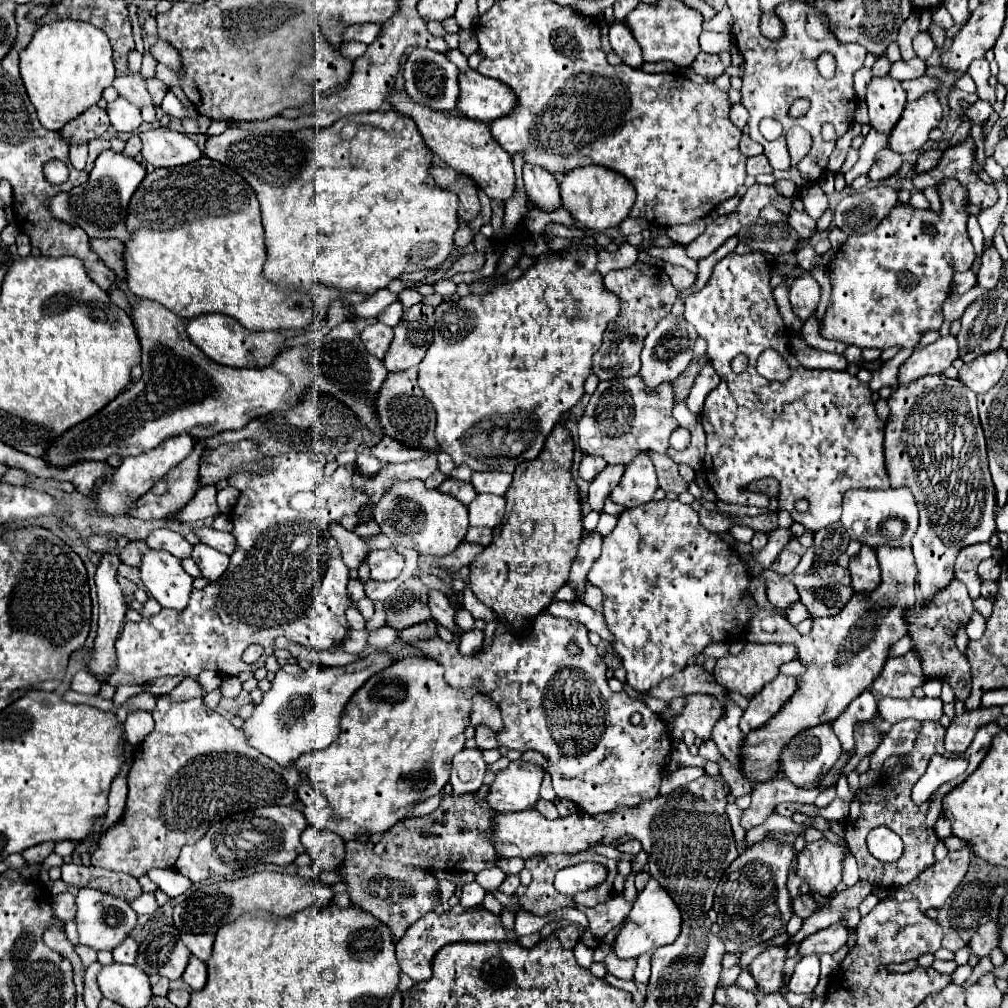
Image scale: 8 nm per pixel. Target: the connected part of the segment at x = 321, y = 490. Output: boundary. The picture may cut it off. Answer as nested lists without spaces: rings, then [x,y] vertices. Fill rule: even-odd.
[[[287,452],[261,456],[261,460],[265,460],[265,468],[259,472],[245,470],[229,478],[229,484],[241,492],[231,516],[231,534],[237,538],[237,550],[231,554],[229,568],[221,578],[209,582],[205,588],[193,590],[185,612],[169,612],[163,608],[157,616],[143,618],[141,622],[125,622],[117,638],[117,666],[109,674],[111,686],[145,684],[159,676],[183,674],[187,678],[197,678],[203,670],[227,676],[237,676],[245,670],[253,672],[263,664],[245,664],[241,660],[243,650],[251,644],[261,644],[265,648],[265,656],[269,656],[273,654],[273,640],[277,636],[287,636],[291,642],[303,644],[315,652],[341,644],[349,632],[349,624],[345,620],[345,608],[349,604],[349,568],[341,558],[335,538],[329,536],[327,540],[321,540],[321,532],[325,532],[331,522],[339,522],[347,512],[359,512],[363,506],[375,506],[395,480],[425,480],[437,472],[435,454],[417,462],[387,466],[375,476],[363,476],[355,466],[339,466],[333,476],[325,476],[323,456],[313,452]]]

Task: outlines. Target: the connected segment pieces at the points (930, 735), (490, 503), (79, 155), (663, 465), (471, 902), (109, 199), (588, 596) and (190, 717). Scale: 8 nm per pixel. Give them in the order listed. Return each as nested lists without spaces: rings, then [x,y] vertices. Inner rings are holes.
[[[939,722],[923,724],[923,728],[921,728],[921,732],[919,732],[919,738],[915,740],[913,750],[907,754],[907,756],[909,756],[909,768],[907,768],[905,772],[901,772],[897,778],[881,780],[881,782],[877,782],[875,786],[871,786],[871,788],[861,790],[861,792],[855,794],[855,798],[853,798],[853,802],[851,802],[851,812],[849,812],[847,820],[845,820],[845,842],[847,842],[849,852],[857,858],[861,880],[871,882],[875,888],[889,888],[889,890],[891,890],[891,888],[901,888],[901,886],[909,884],[913,878],[917,878],[927,866],[931,866],[931,864],[935,862],[935,858],[933,858],[933,848],[935,848],[935,844],[939,842],[939,838],[937,838],[937,834],[935,834],[935,822],[937,822],[937,818],[939,818],[941,812],[943,812],[941,800],[943,800],[943,796],[945,796],[947,792],[951,792],[957,784],[961,784],[971,772],[975,772],[975,768],[977,768],[977,766],[981,764],[981,760],[985,758],[989,746],[991,746],[993,736],[995,736],[999,730],[1001,730],[1001,728],[999,728],[995,722],[985,724],[985,728],[981,728],[981,730],[975,734],[971,746],[963,752],[963,756],[971,760],[971,764],[967,766],[967,770],[965,770],[961,776],[957,776],[955,780],[945,782],[945,784],[943,784],[925,804],[921,804],[921,806],[917,806],[917,804],[911,802],[911,788],[913,788],[913,784],[925,774],[925,768],[927,768],[929,758],[931,758],[933,754],[943,754],[943,756],[947,756],[947,750],[945,750],[945,746],[943,746],[943,726],[941,726]],[[877,826],[887,826],[887,828],[891,828],[895,834],[901,836],[901,840],[903,840],[903,844],[905,844],[905,852],[903,852],[903,856],[901,856],[899,860],[895,860],[895,862],[891,862],[891,864],[883,864],[883,862],[875,860],[875,858],[869,854],[867,844],[865,844],[865,838],[867,838],[867,834],[869,834],[873,828],[877,828]]]
[[[477,494],[477,498],[467,506],[469,508],[469,524],[497,528],[505,516],[505,500],[503,496],[493,494]]]
[[[80,143],[69,147],[69,158],[73,167],[77,170],[83,170],[88,158],[88,143]]]
[[[649,452],[655,468],[657,468],[657,480],[659,480],[659,488],[665,492],[675,492],[675,494],[681,494],[687,490],[687,484],[683,482],[679,470],[677,470],[677,464],[663,456],[663,454],[653,454]]]
[[[471,882],[471,884],[463,884],[461,886],[461,896],[459,896],[459,904],[461,906],[479,906],[483,902],[483,896],[485,896],[485,888],[479,886],[477,882]]]
[[[111,150],[103,152],[89,174],[89,180],[81,186],[71,188],[69,192],[59,192],[51,198],[49,210],[55,220],[61,220],[65,224],[73,224],[85,230],[89,238],[117,238],[121,242],[127,242],[131,238],[125,220],[127,220],[127,208],[133,192],[145,178],[145,168],[135,162],[133,158],[125,154],[115,154]]]
[[[587,584],[587,586],[585,586],[585,592],[583,592],[583,596],[581,596],[581,602],[583,602],[583,604],[587,604],[587,606],[591,606],[593,610],[601,612],[603,594],[601,594],[601,590],[599,590],[597,586],[593,586],[593,584]]]
[[[167,694],[157,696],[157,706],[151,712],[155,728],[145,736],[127,776],[129,796],[127,814],[119,824],[101,838],[99,850],[91,856],[93,866],[121,870],[131,876],[143,876],[149,868],[171,868],[181,846],[195,844],[213,822],[227,818],[239,810],[257,806],[291,806],[297,802],[297,784],[301,780],[295,762],[281,766],[259,750],[247,744],[245,732],[235,728],[225,716],[211,710],[203,698],[175,702]]]

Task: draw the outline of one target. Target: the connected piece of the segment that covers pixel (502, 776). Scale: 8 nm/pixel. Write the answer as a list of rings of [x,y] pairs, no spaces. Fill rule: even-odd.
[[[523,760],[511,762],[505,770],[497,772],[495,782],[489,786],[489,806],[503,814],[533,808],[539,800],[541,780],[541,766]]]

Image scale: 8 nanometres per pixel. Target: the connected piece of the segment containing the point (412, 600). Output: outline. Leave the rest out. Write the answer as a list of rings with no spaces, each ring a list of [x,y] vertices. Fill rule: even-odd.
[[[409,578],[403,582],[393,596],[385,600],[385,612],[387,612],[387,626],[395,630],[409,628],[413,624],[419,624],[421,620],[429,620],[429,590],[425,584],[421,584],[419,578]]]

